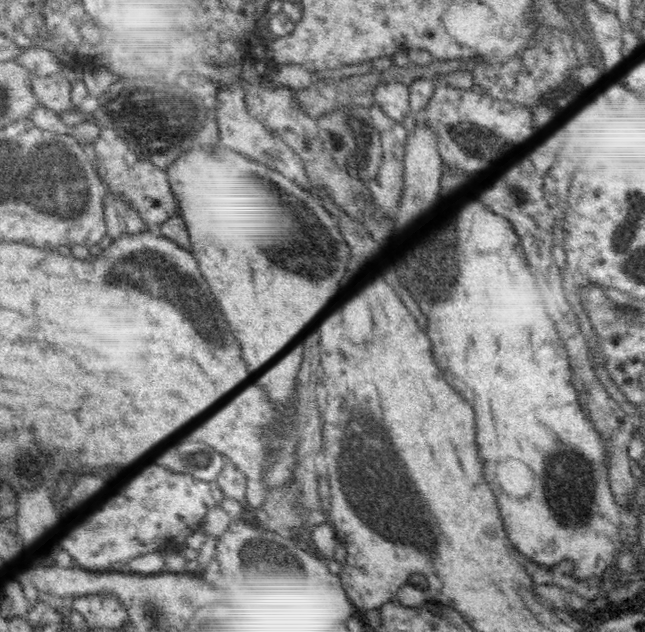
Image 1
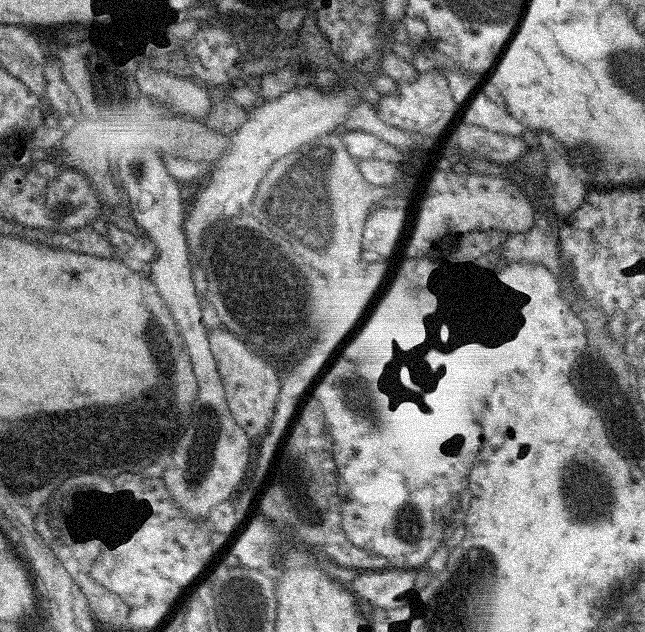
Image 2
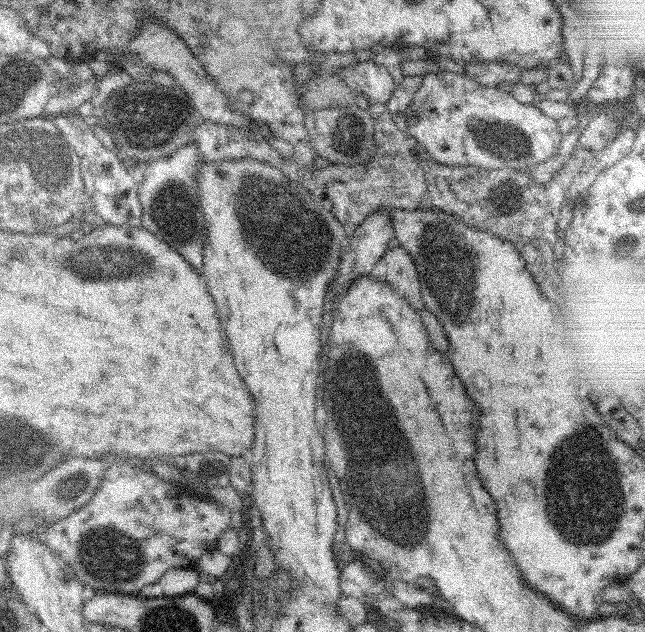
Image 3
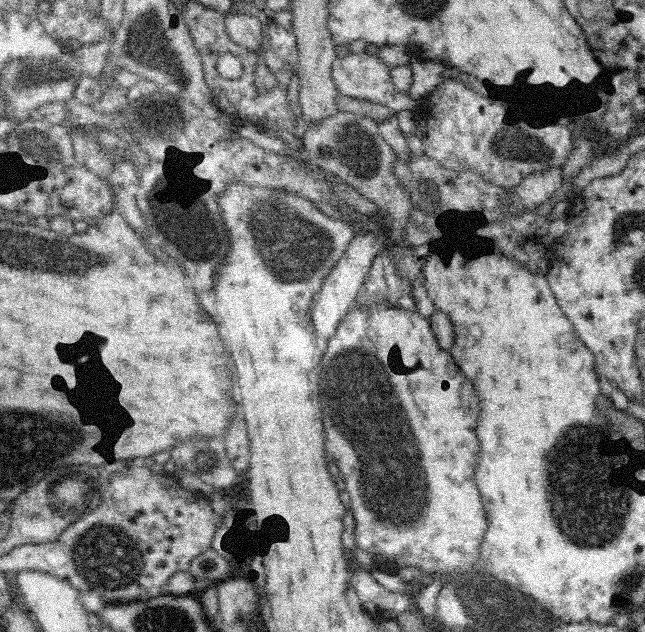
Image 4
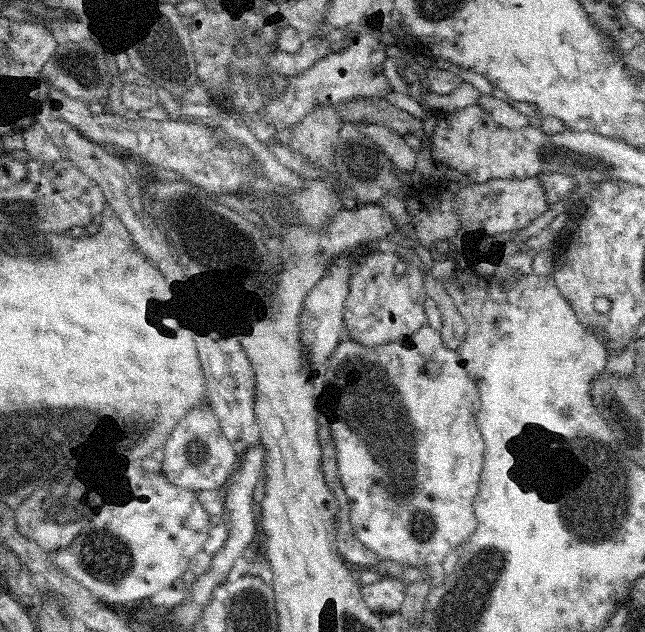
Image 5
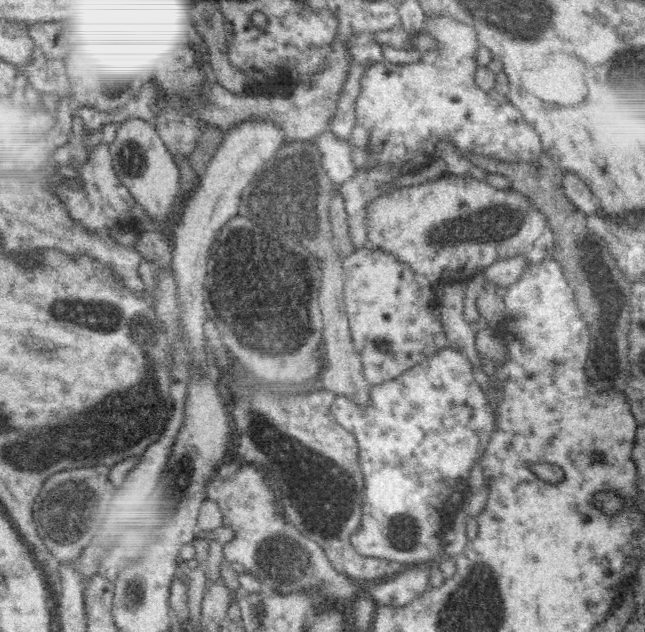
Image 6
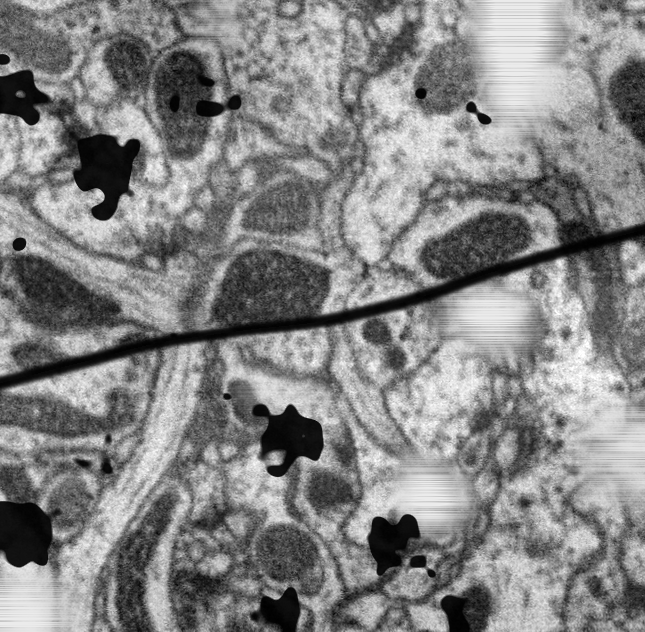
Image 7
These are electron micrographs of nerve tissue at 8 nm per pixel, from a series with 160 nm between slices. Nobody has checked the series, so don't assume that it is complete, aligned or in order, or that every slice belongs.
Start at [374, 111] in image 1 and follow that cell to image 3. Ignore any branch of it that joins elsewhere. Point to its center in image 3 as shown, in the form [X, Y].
[402, 176]

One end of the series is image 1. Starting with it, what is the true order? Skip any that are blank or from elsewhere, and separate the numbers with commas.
1, 3, 4, 5, 2, 6, 7

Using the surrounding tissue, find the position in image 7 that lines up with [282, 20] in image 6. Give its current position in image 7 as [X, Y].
[283, 24]

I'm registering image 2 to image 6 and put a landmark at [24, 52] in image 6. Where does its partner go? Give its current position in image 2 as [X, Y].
[27, 54]

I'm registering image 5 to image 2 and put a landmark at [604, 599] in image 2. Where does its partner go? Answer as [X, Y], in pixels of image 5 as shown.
[611, 603]

